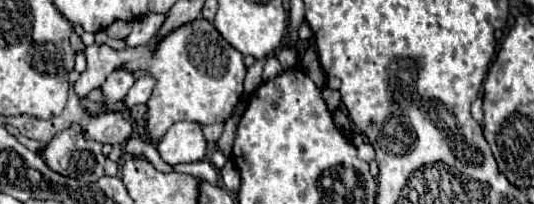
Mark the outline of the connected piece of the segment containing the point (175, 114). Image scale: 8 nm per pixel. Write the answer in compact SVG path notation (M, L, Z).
M203 17L173 29L159 43L125 49L111 49L109 45L87 47L87 69L79 75L73 86L74 92L81 98L87 97L107 79L109 73L117 69L127 69L129 73L143 71L157 81L151 101L147 101L145 125L151 141L155 143L161 141L167 129L177 121L195 121L199 125L227 121L243 93L245 79L243 55L233 49L213 27L213 23Z

